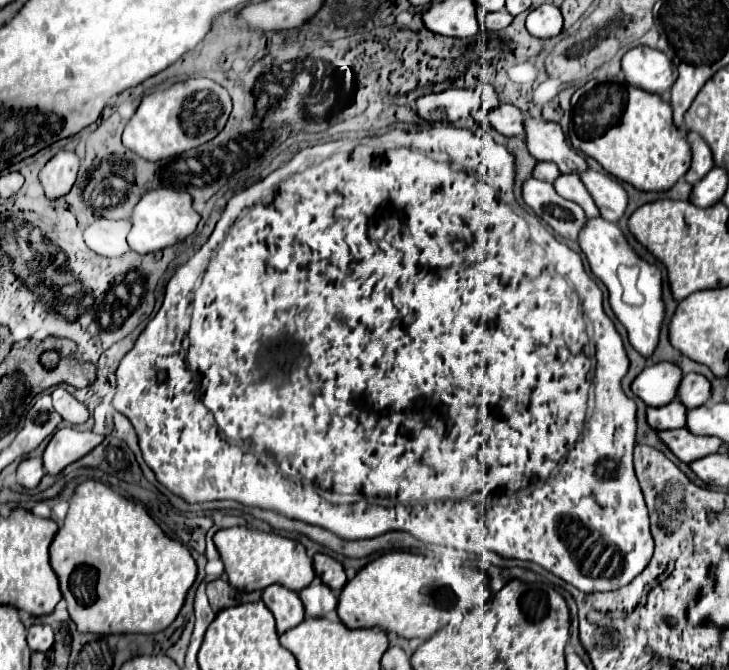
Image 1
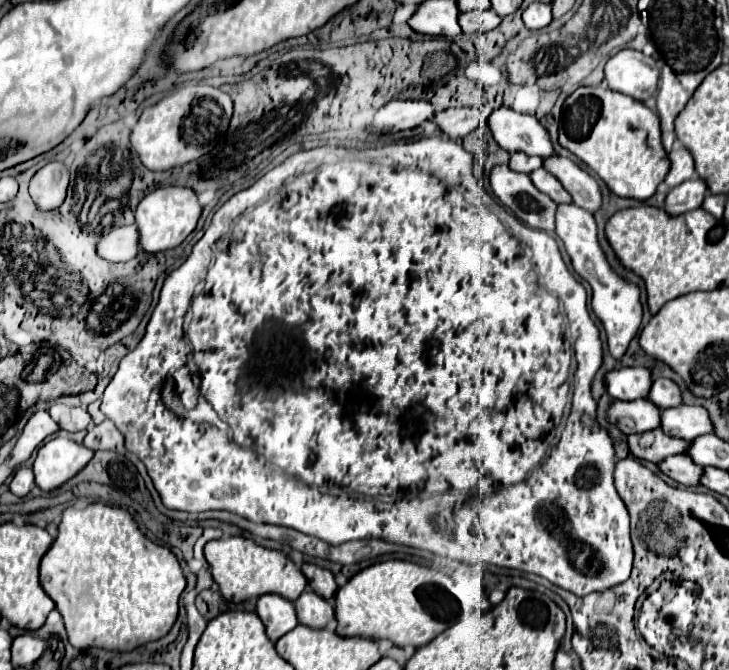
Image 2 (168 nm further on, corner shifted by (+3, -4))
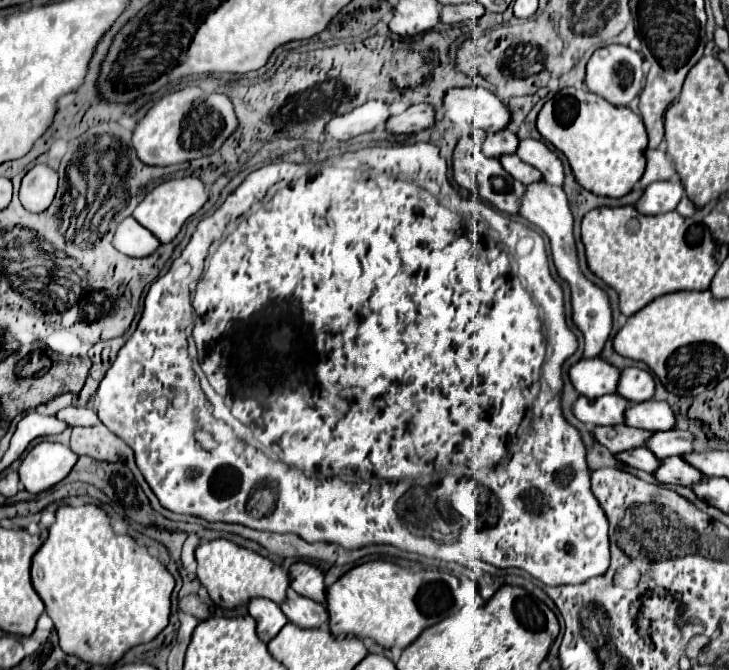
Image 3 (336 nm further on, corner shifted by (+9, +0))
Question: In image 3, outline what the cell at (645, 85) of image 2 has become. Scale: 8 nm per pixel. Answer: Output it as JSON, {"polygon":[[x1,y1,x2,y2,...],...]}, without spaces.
{"polygon":[[606,45,594,51,586,65,586,85,592,93,612,101,614,105,628,105,644,87,642,57,624,45]]}

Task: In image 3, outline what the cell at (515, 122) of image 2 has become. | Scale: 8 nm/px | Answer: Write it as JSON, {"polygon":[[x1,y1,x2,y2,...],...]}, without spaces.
{"polygon":[[484,87,452,89,444,97,444,103,448,117,464,115,466,121,478,129,484,129,486,133,502,131,512,121,512,111,508,105,504,105,494,93,486,91]]}

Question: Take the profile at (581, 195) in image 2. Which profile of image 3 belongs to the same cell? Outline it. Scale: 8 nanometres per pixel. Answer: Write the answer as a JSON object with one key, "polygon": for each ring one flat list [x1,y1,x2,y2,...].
{"polygon":[[534,139,520,141,520,149,516,151,516,155,524,163,536,167,544,175,546,183,556,185,556,187,564,187,564,163,558,157,558,153,552,151,546,143,534,141]]}

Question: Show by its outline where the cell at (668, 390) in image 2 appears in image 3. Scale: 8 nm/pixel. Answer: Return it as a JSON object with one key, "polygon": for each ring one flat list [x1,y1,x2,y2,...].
{"polygon":[[628,367,622,371,620,377,620,389,618,393,622,397,626,397,632,403,640,403,640,401,648,401,654,397,654,375,650,371,638,369,638,367]]}

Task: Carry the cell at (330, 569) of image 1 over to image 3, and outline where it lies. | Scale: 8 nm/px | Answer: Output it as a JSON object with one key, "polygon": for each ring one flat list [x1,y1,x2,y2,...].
{"polygon":[[298,561,290,567,290,587,304,597,320,601,322,605,326,603,324,573,306,561]]}

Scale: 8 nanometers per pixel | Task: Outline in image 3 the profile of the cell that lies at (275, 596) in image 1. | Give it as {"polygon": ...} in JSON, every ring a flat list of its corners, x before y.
{"polygon":[[264,597,252,599,250,605,248,605,248,611,254,617,256,629,258,629,258,637,264,643,268,643,270,639,274,639,280,633,280,629,288,623,288,619,282,613,280,605,274,603,274,601,270,601,270,599,264,599]]}

